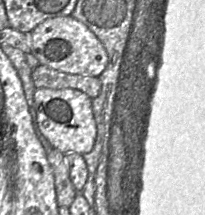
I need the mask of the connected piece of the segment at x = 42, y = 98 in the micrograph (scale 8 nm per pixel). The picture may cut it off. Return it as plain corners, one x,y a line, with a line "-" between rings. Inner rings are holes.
36,88
34,93
36,128
53,148
63,154
90,152
96,138
96,122
92,111
92,99
77,89

